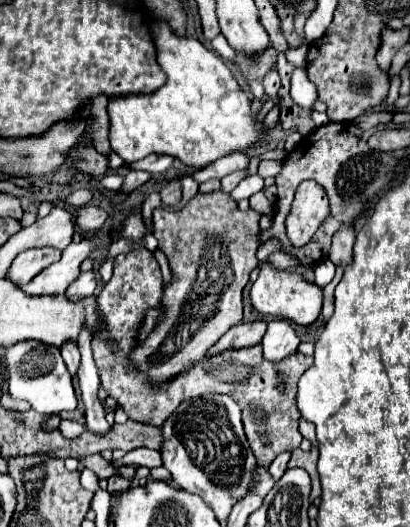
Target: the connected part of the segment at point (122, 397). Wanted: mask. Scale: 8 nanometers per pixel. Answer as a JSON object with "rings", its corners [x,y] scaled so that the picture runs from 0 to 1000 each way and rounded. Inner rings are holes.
{"rings":[[[320,408],[300,419],[300,446],[324,454],[329,469],[315,480],[295,480],[280,488],[276,526],[237,560],[241,598],[251,594],[256,605],[256,632],[227,643],[227,674],[241,696],[246,734],[266,746],[266,753],[276,753],[305,776],[315,795],[388,810],[398,806],[398,795],[407,795],[407,787],[417,787],[446,757],[490,753],[500,746],[549,746],[563,750],[593,780],[598,825],[632,882],[656,886],[656,879],[685,856],[724,852],[739,833],[729,822],[729,776],[720,757],[724,723],[759,696],[763,677],[715,670],[680,689],[661,689],[641,681],[637,655],[622,655],[578,666],[544,666],[515,681],[495,677],[451,708],[437,708],[437,715],[422,715],[417,723],[398,723],[388,731],[368,731],[354,712],[334,708],[315,693],[315,670],[329,658],[329,636],[349,609],[349,598],[363,583],[378,583],[393,571],[398,548],[393,514],[373,480],[344,465],[354,431],[334,408]],[[680,715],[695,723],[690,746],[671,738]]]}

